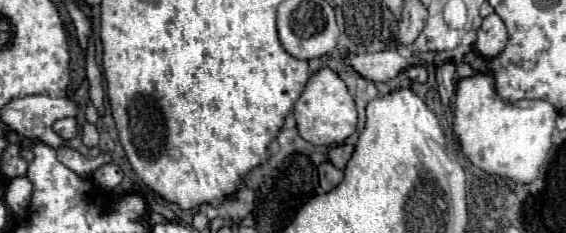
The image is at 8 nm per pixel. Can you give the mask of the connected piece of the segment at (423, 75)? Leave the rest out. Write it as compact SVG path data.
M416 64L416 66L412 66L412 68L406 68L404 74L406 74L410 80L414 80L414 82L426 82L426 80L428 80L428 72L426 72L426 68L420 66L420 64Z

